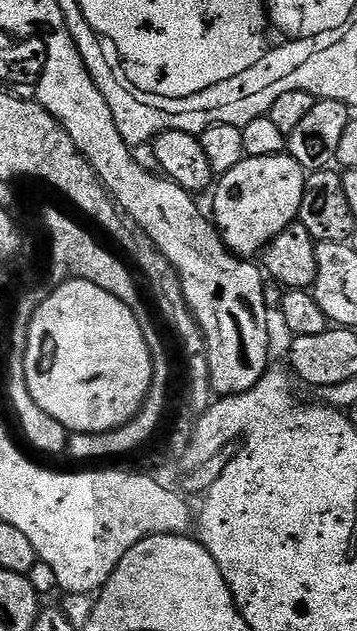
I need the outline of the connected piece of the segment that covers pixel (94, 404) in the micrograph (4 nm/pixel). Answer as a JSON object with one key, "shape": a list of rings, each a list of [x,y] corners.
{"shape":[[[73,279],[67,281],[65,285],[55,286],[51,291],[53,293],[49,292],[45,296],[42,304],[36,308],[32,320],[28,322],[26,326],[28,338],[22,342],[26,387],[30,387],[30,395],[34,399],[34,403],[38,403],[38,407],[42,407],[42,411],[46,411],[46,415],[50,415],[50,419],[58,419],[58,423],[62,423],[62,427],[68,430],[69,434],[105,433],[111,429],[122,427],[144,406],[144,400],[148,397],[148,389],[152,386],[154,376],[152,352],[142,335],[142,327],[138,323],[138,319],[134,319],[134,311],[130,311],[130,307],[126,307],[126,303],[114,299],[114,295],[110,295],[110,291],[102,291],[102,287],[94,287],[94,283],[89,281]]]}

